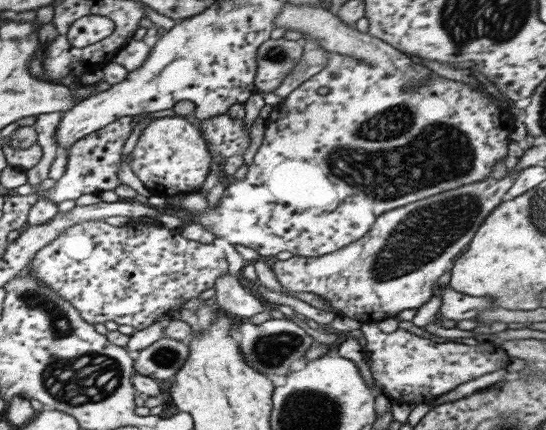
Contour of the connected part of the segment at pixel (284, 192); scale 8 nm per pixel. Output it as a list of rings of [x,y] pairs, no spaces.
[[[334,53],[329,54],[320,71],[292,90],[283,98],[281,104],[272,106],[269,116],[264,120],[261,144],[257,148],[243,179],[227,180],[215,207],[206,207],[203,210],[198,210],[198,213],[197,211],[190,211],[190,214],[189,211],[186,214],[183,212],[183,216],[187,216],[195,224],[201,224],[214,237],[224,239],[231,245],[241,244],[241,246],[252,248],[262,259],[276,258],[279,252],[283,254],[285,251],[292,256],[321,257],[323,254],[330,254],[334,250],[339,250],[339,248],[343,248],[350,242],[361,238],[370,229],[374,220],[387,210],[405,206],[409,202],[439,194],[439,192],[445,192],[445,190],[459,188],[463,184],[473,184],[473,182],[481,182],[481,180],[488,178],[495,162],[501,162],[507,154],[507,144],[510,141],[509,134],[513,132],[512,123],[513,119],[509,111],[495,106],[489,100],[489,96],[485,96],[479,88],[473,90],[469,84],[447,80],[443,76],[432,73],[417,88],[413,88],[413,90],[405,88],[403,90],[393,76],[379,73],[373,66],[365,64],[363,60]]]

